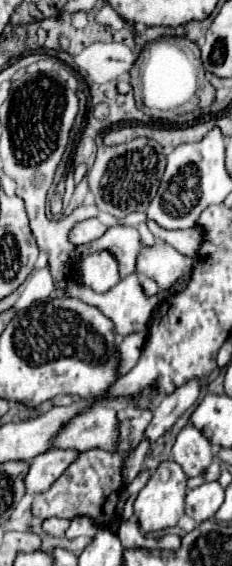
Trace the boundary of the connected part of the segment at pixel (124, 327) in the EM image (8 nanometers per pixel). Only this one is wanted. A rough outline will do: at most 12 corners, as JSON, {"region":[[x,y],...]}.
{"region":[[136,273],[108,293],[70,281],[66,297],[100,309],[116,333],[148,329],[168,293],[146,297]]}

